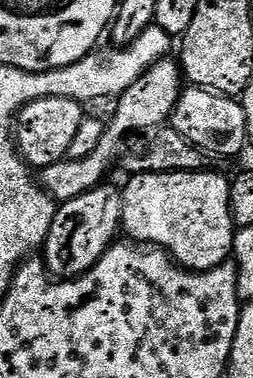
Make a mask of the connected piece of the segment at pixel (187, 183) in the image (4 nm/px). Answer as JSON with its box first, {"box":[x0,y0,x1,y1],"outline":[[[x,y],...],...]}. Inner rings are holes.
{"box":[123,170,236,272],"outline":[[[215,170],[202,172],[140,172],[132,175],[123,193],[124,233],[128,232],[132,241],[140,244],[153,244],[164,248],[176,264],[191,272],[208,272],[217,266],[228,263],[235,250],[236,226],[229,206],[230,179],[218,176]]]}

